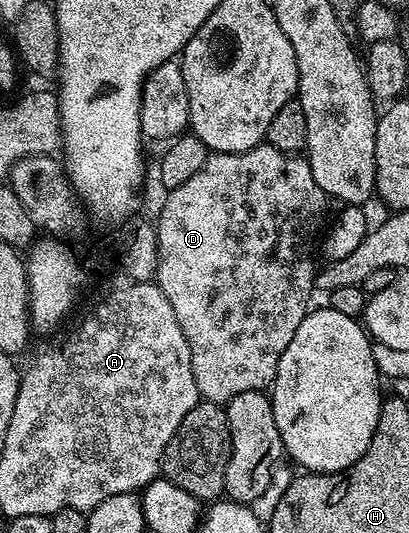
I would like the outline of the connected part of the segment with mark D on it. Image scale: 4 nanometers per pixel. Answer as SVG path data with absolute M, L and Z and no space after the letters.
M268 144L256 146L242 154L210 153L203 168L199 168L199 172L195 172L195 176L191 176L187 184L179 184L179 188L168 191L164 196L165 203L157 214L157 222L155 221L157 232L155 281L163 296L167 296L167 301L171 303L171 309L175 311L175 320L179 320L179 328L183 328L183 336L187 336L187 344L191 348L191 368L195 372L198 395L206 402L227 404L241 392L264 391L272 387L279 368L279 356L283 356L283 348L291 344L291 336L295 336L295 328L303 324L306 314L311 309L309 297L315 294L313 245L316 242L318 245L319 235L327 218L327 195L323 192L323 188L319 188L319 184L315 184L315 176L311 176L308 157L300 153L284 154L279 148Z

